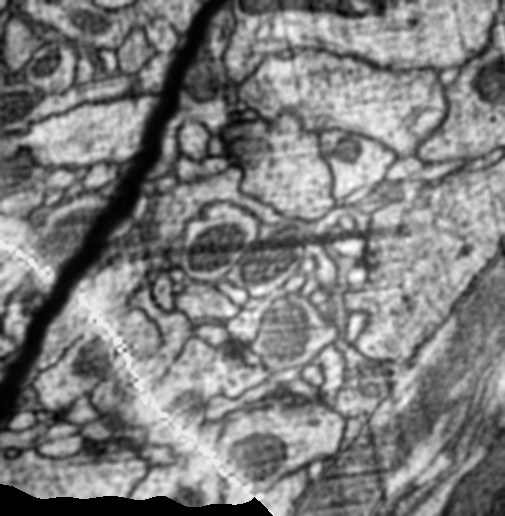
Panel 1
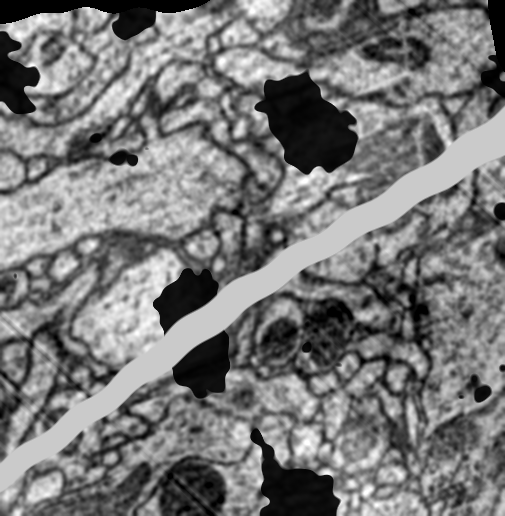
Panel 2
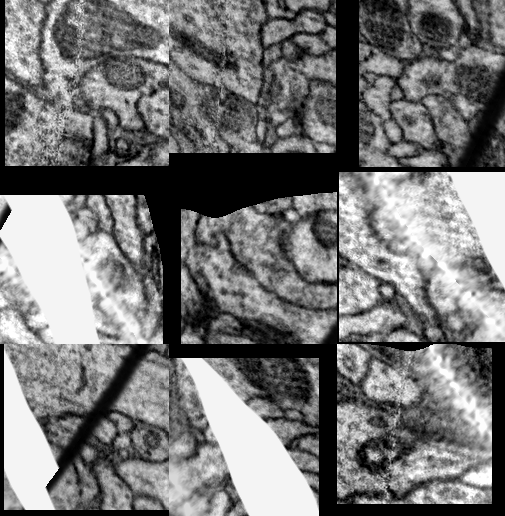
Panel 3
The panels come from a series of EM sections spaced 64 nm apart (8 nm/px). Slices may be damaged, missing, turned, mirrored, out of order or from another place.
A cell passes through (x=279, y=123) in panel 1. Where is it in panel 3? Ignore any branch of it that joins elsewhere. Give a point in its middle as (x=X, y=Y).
(x=343, y=292)

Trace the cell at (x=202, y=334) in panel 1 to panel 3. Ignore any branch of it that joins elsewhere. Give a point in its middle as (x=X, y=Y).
(x=412, y=117)

